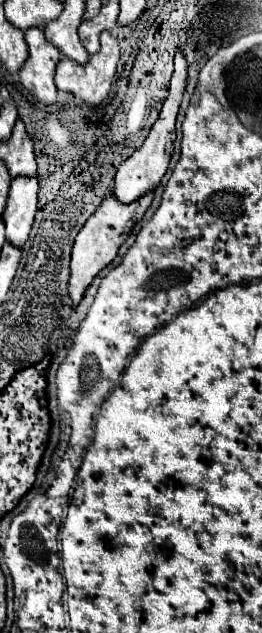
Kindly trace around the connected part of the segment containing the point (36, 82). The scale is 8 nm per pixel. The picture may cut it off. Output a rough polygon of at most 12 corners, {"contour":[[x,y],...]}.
{"contour":[[40,27],[26,31],[28,59],[18,71],[22,89],[56,103],[54,67],[60,51]]}

